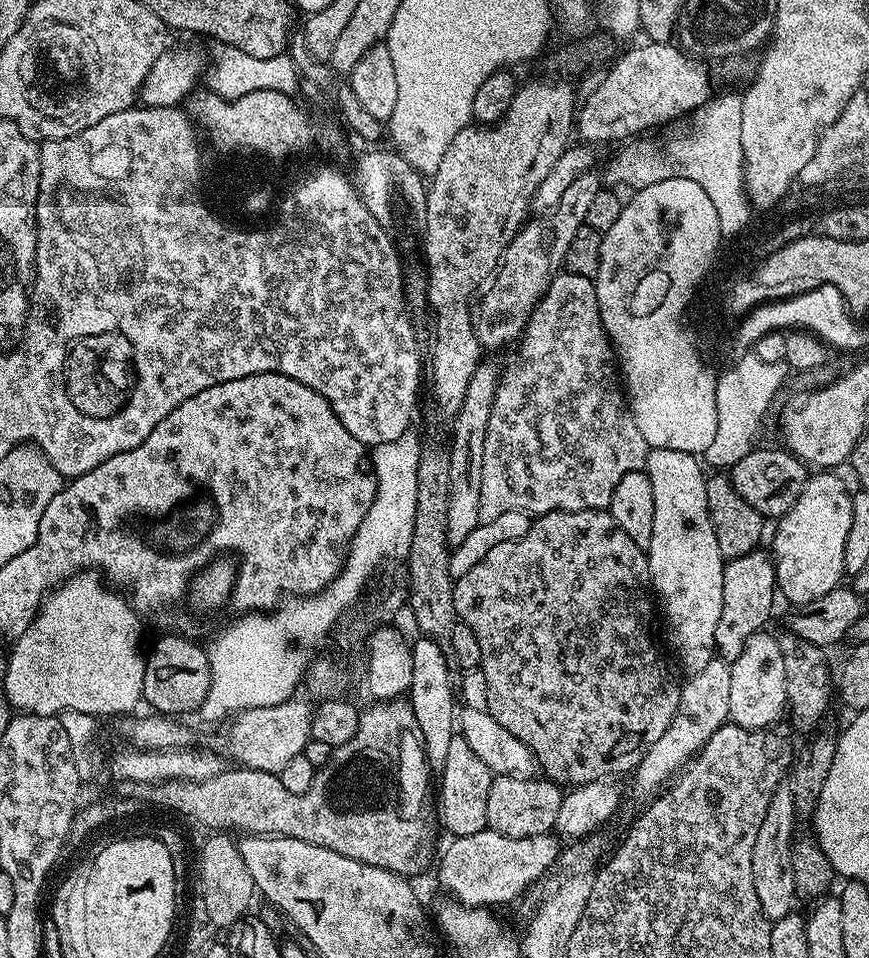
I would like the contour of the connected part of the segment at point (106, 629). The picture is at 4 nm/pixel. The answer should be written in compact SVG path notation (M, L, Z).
M85 570L83 572L77 572L75 576L68 577L68 579L65 580L63 584L51 589L48 595L45 596L43 604L40 605L39 612L36 613L34 622L30 625L30 627L28 627L28 629L26 630L26 634L22 634L21 636L19 636L19 638L17 638L17 640L15 640L15 642L11 645L12 653L10 654L7 653L6 656L6 659L8 661L8 669L6 670L6 686L4 687L4 689L6 690L6 698L8 699L9 705L11 705L11 707L15 709L17 713L31 714L34 716L55 716L57 714L79 714L81 717L94 716L97 718L103 718L103 716L120 716L120 715L121 715L120 717L123 717L125 714L128 714L128 713L123 714L123 712L128 712L131 710L132 707L135 706L136 703L138 705L141 703L142 697L144 695L144 662L146 659L145 653L142 651L142 648L140 652L140 620L139 619L141 619L141 617L138 615L136 608L134 608L132 604L129 603L127 599L125 599L125 597L123 600L123 598L120 597L118 593L111 592L111 590L116 591L113 590L111 587L109 587L109 585L105 583L105 581L101 579L101 577L97 575L95 571Z

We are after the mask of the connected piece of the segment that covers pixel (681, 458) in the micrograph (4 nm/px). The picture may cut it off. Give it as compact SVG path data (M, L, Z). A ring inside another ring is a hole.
M653 448L648 453L646 471L654 486L654 534L646 550L652 591L659 611L660 608L664 611L672 648L685 673L691 674L703 670L717 655L716 626L722 612L722 578L726 561L718 550L718 538L714 538L714 526L706 506L706 472L701 461L690 452Z

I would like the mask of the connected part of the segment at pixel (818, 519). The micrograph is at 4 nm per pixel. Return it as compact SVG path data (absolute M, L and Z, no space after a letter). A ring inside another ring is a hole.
M816 470L807 477L797 500L787 513L779 517L776 537L772 540L770 556L776 569L776 587L781 597L789 600L789 605L814 602L814 598L822 598L822 594L830 594L830 590L841 587L845 579L842 550L846 548L846 534L850 534L850 514L852 513L852 492L836 477L832 470Z

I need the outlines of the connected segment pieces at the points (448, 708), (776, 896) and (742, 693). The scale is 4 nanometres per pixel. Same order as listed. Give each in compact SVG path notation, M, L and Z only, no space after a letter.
M420 638L417 641L417 644L415 641L411 645L414 670L406 696L414 710L414 718L418 718L418 726L422 730L428 767L439 770L446 766L450 738L458 732L458 700L455 695L452 697L452 672L448 669L450 660L445 649L436 640Z
M781 784L771 796L766 818L762 826L758 826L758 838L754 838L754 846L750 854L750 870L754 874L754 891L758 893L762 914L766 914L770 922L781 920L786 914L795 911L797 907L798 897L791 870L794 843L792 834L796 819L798 819L796 800L793 798L791 787Z
M768 630L756 632L746 642L746 650L731 661L730 674L730 710L728 719L731 723L742 726L746 730L759 728L771 729L785 715L788 707L786 698L786 674L782 667L782 650L778 646L776 636Z

